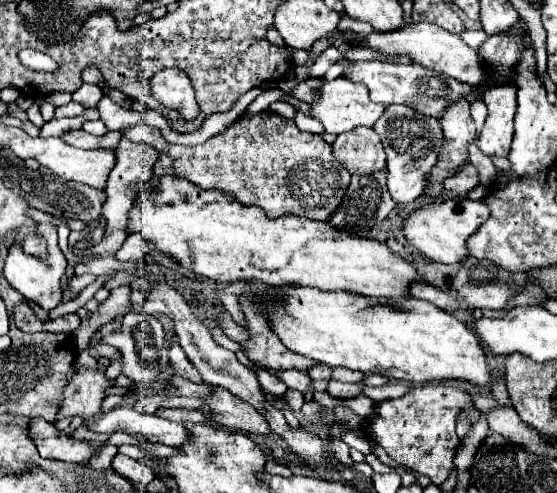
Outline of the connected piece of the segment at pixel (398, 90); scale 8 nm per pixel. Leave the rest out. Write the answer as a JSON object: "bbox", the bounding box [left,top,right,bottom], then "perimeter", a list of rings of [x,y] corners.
{"bbox":[339,60,471,118],"perimeter":[[[341,60],[339,62],[343,66],[343,76],[359,82],[363,86],[369,88],[369,96],[371,102],[379,102],[379,104],[405,104],[413,110],[417,110],[419,114],[429,114],[435,118],[441,118],[445,106],[449,106],[451,102],[455,102],[461,94],[469,94],[471,86],[457,82],[455,78],[449,76],[437,76],[437,74],[427,74],[421,66],[417,64],[389,64],[389,62],[379,62],[379,60],[371,60],[371,62],[347,62]]]}

